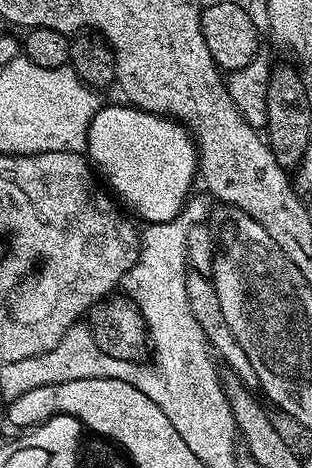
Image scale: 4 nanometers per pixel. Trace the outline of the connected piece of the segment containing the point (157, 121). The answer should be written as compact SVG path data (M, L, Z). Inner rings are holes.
M127 103L119 104L105 104L94 115L88 128L87 160L94 166L95 172L102 178L103 184L119 198L122 205L122 200L124 200L123 208L125 210L133 209L141 217L141 222L153 225L172 221L184 210L185 204L193 192L193 190L191 191L192 180L195 182L198 177L196 142L193 141L192 134L179 121L174 121L171 117L148 113L144 109L137 109Z

